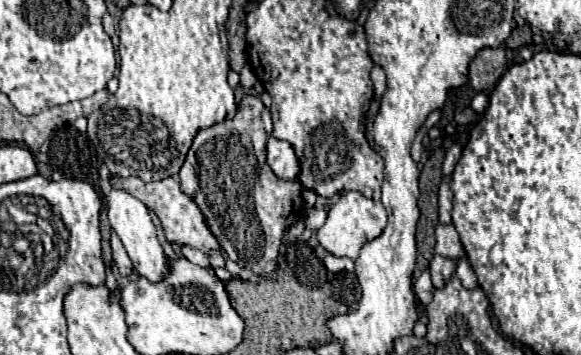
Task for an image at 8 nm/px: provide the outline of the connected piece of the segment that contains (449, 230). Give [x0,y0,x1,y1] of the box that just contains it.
[436,225,466,263]

